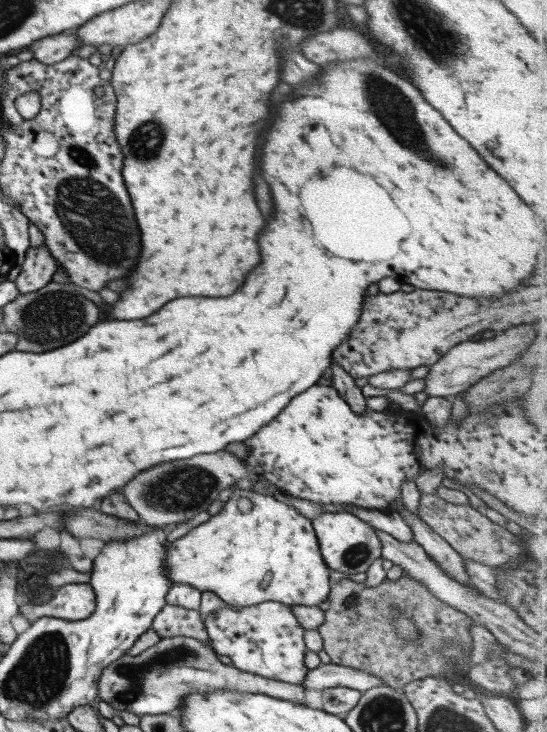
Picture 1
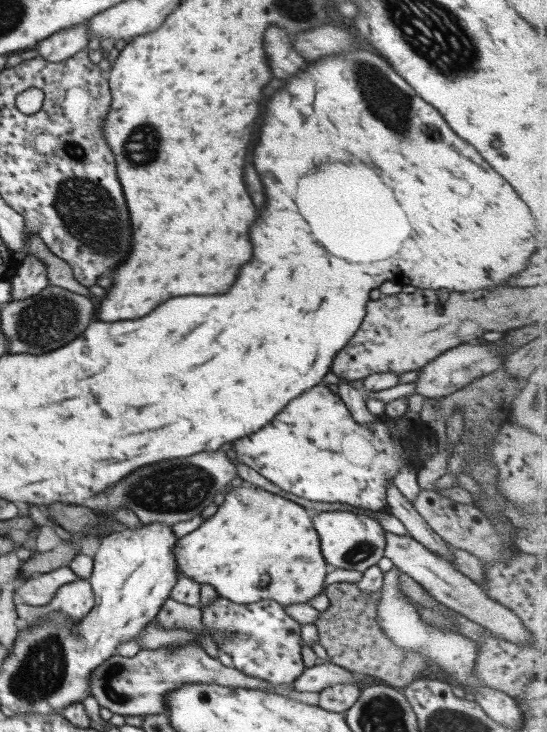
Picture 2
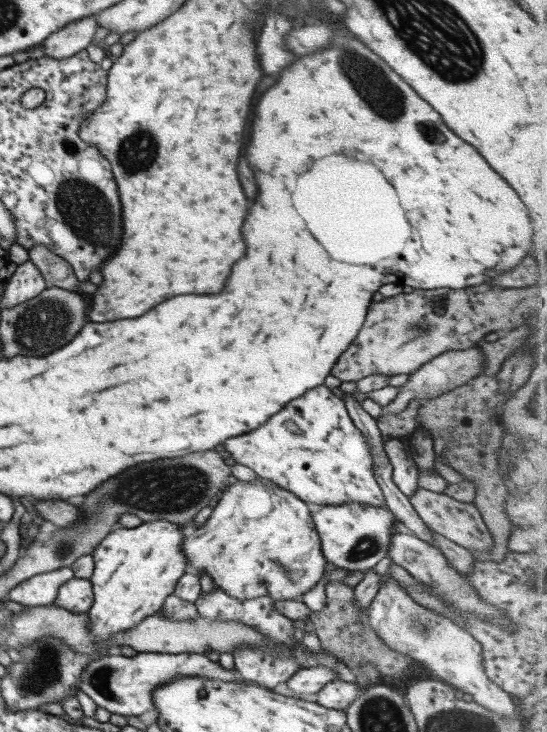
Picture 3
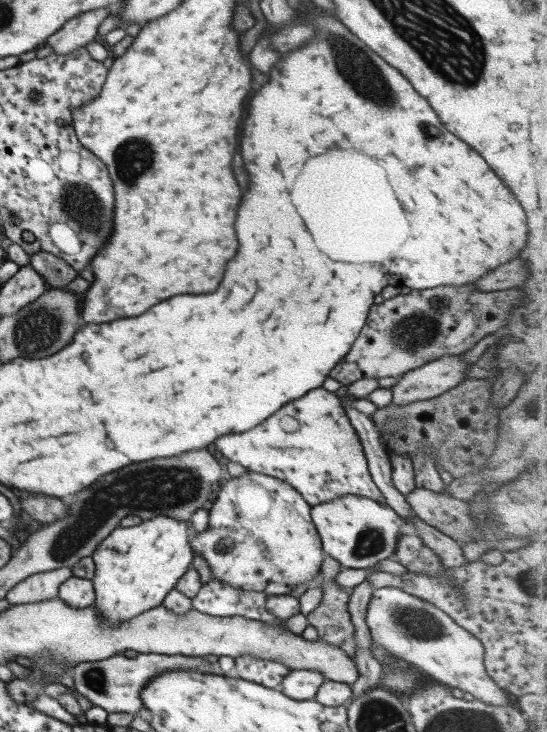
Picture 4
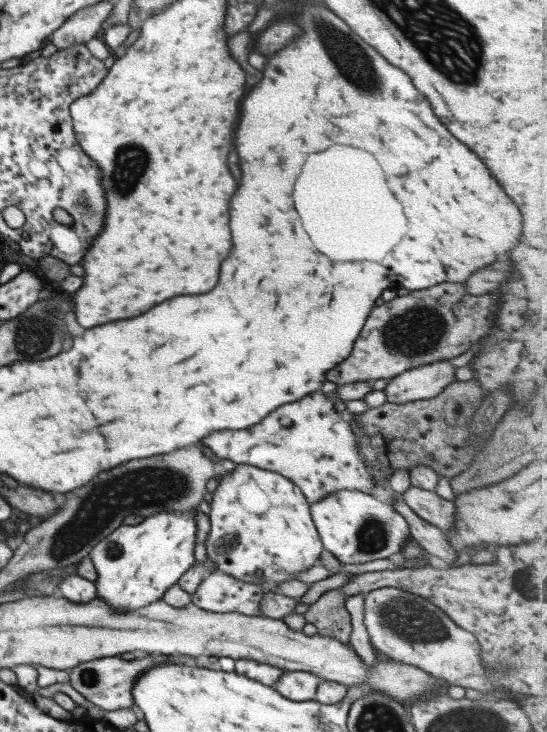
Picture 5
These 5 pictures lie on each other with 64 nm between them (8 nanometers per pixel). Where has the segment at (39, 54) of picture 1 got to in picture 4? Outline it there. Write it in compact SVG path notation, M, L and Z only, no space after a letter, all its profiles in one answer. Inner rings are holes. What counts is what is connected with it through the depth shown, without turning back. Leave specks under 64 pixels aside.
M105 7L89 12L81 12L66 20L61 28L48 36L45 44L51 46L51 52L67 54L79 47L85 47L97 36L97 26L111 12L111 7Z

